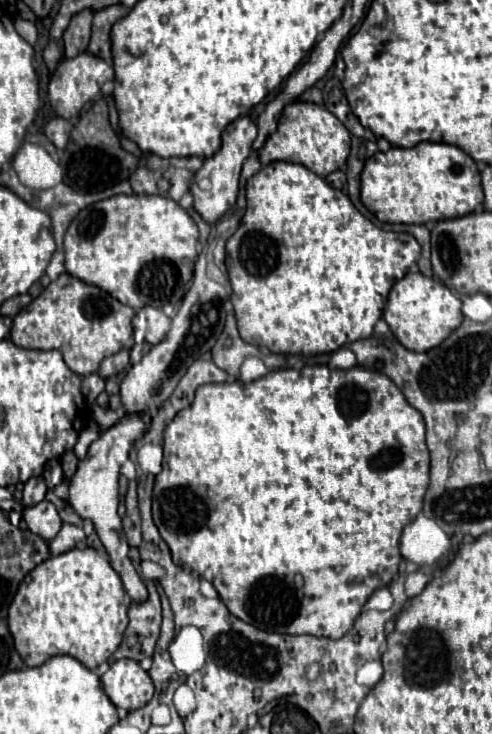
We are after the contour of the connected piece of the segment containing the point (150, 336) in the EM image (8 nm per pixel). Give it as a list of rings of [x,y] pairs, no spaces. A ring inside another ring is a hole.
[[[145,306],[134,316],[132,326],[135,343],[143,343],[144,340],[150,344],[157,344],[165,338],[171,326],[171,318],[167,318],[161,308]]]

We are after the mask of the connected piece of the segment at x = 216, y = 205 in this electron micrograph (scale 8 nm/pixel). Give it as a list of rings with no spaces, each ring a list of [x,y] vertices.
[[[249,116],[237,118],[223,132],[223,148],[217,154],[205,158],[203,166],[195,172],[193,184],[191,184],[193,208],[199,212],[199,216],[207,224],[213,226],[237,202],[237,196],[239,196],[239,176],[241,176],[241,170],[243,170],[243,162],[253,152],[253,140],[255,138],[257,138],[257,126],[253,124],[253,120]]]

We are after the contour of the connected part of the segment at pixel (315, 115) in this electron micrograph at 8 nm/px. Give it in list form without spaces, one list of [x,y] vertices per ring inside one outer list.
[[[297,100],[283,108],[277,130],[257,150],[257,158],[263,166],[275,160],[283,160],[293,164],[303,164],[309,170],[313,170],[317,176],[327,176],[345,166],[349,156],[349,146],[351,146],[349,130],[327,108]]]

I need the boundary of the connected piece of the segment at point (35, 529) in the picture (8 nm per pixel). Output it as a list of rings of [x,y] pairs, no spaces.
[[[47,500],[35,504],[33,508],[23,508],[23,520],[28,529],[45,540],[53,540],[61,530],[61,518],[55,506]]]

